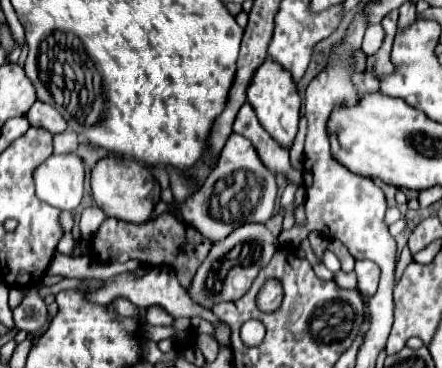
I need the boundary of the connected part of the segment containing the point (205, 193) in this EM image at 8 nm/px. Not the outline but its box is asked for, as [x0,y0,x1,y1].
[153,134,277,240]

